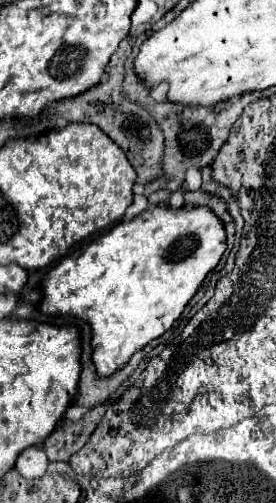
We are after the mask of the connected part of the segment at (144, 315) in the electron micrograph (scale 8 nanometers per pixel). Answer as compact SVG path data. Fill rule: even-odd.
M156 205L136 215L132 221L114 225L98 239L76 247L68 253L42 281L42 313L76 315L92 327L92 361L102 377L124 367L132 353L140 351L148 341L164 335L182 315L188 301L196 295L206 275L220 263L226 251L226 229L210 207L172 209Z

